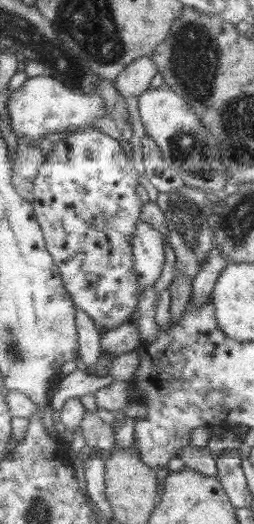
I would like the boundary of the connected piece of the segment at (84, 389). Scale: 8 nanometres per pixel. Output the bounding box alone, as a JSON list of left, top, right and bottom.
[50,369,115,411]

